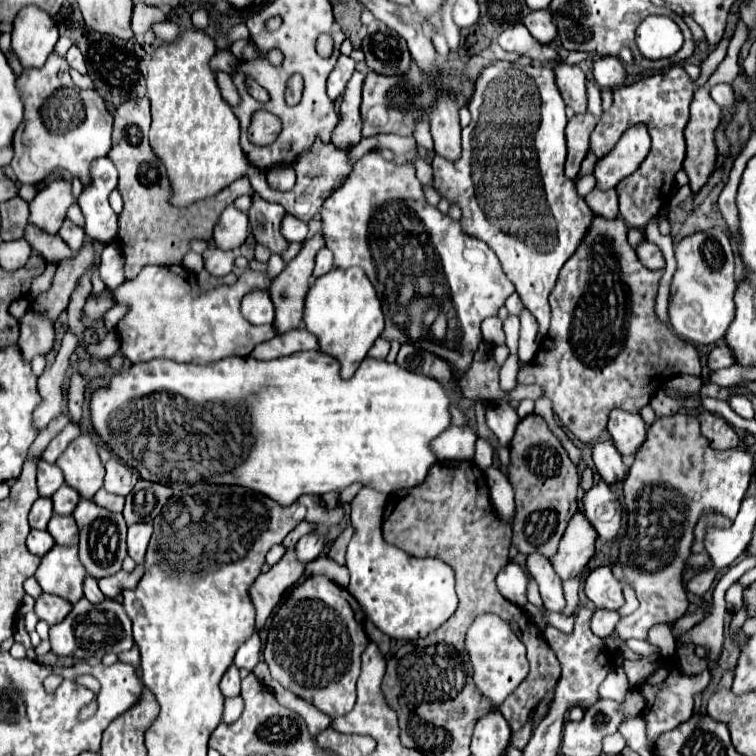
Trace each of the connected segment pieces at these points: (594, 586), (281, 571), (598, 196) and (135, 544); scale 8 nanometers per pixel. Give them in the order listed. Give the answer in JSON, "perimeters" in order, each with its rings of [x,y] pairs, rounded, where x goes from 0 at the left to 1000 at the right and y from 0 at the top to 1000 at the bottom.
{"perimeters":[[[[803,749],[787,751],[776,762],[774,786],[790,804],[819,807],[827,799],[824,783],[821,783],[821,772],[819,772],[819,767],[813,767],[808,751],[803,751]]],[[[380,728],[377,735],[351,759],[343,759],[337,772],[332,775],[332,791],[340,804],[340,833],[348,831],[353,817],[358,815],[366,796],[374,791],[374,786],[393,772],[403,759],[403,743],[398,743],[390,735],[390,728]]],[[[808,249],[808,251],[782,251],[776,259],[774,259],[774,267],[779,270],[779,275],[790,283],[798,283],[800,288],[816,288],[819,283],[819,259],[816,259],[816,251]]],[[[179,693],[171,698],[168,706],[168,725],[171,725],[171,735],[181,743],[189,746],[192,743],[192,730],[197,722],[197,712],[200,712],[200,693]]]]}

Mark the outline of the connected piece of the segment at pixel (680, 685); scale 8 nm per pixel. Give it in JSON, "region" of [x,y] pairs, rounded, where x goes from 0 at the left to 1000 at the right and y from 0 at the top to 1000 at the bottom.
{"region":[[[888,876],[877,878],[872,886],[866,886],[853,905],[845,907],[845,915],[856,923],[856,934],[851,939],[851,950],[856,952],[856,974],[861,979],[861,984],[866,984],[866,976],[872,976],[872,971],[877,971],[880,966],[890,966],[896,958],[906,955],[909,950],[914,950],[917,944],[917,923],[930,915],[938,905],[938,886],[919,892],[919,894],[909,894],[901,892],[898,886],[882,886],[882,884],[893,884]]]}

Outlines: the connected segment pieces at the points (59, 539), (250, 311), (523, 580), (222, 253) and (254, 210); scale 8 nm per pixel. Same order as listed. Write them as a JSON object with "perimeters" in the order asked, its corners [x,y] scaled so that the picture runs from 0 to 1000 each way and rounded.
{"perimeters":[[[[70,680],[70,685],[65,688],[65,698],[62,698],[62,701],[65,701],[65,706],[73,712],[75,720],[94,722],[94,720],[102,720],[102,717],[104,717],[99,685],[94,685],[94,683]]],[[[337,384],[337,386],[327,389],[327,394],[321,394],[319,413],[332,429],[358,429],[364,415],[361,415],[356,386],[353,384]]],[[[679,741],[657,759],[660,783],[684,802],[697,799],[697,770],[700,762],[694,759],[694,751]]],[[[276,325],[269,333],[269,344],[271,344],[271,354],[282,365],[298,365],[298,362],[303,362],[308,357],[311,333],[308,331],[290,331],[287,325]]],[[[335,257],[335,270],[329,275],[329,296],[335,302],[337,317],[366,336],[372,336],[380,328],[380,317],[372,310],[374,286],[374,272],[356,270],[343,257]]]]}

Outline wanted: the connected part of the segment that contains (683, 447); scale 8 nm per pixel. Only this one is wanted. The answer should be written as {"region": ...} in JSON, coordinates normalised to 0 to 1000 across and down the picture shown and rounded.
{"region":[[[893,548],[890,553],[872,553],[866,556],[864,563],[858,563],[856,582],[845,593],[840,611],[824,638],[832,690],[829,690],[829,706],[821,714],[821,725],[819,725],[821,728],[819,743],[824,749],[824,759],[829,770],[840,778],[843,794],[848,799],[837,812],[819,820],[819,828],[813,836],[821,844],[856,847],[856,839],[866,825],[896,823],[909,810],[911,796],[909,796],[909,786],[901,765],[903,765],[906,741],[917,717],[917,698],[933,675],[951,675],[954,680],[970,688],[991,646],[993,627],[996,627],[996,601],[988,593],[959,595],[959,598],[940,595],[940,590],[935,590],[935,582],[925,574],[925,556],[919,550]]]}

